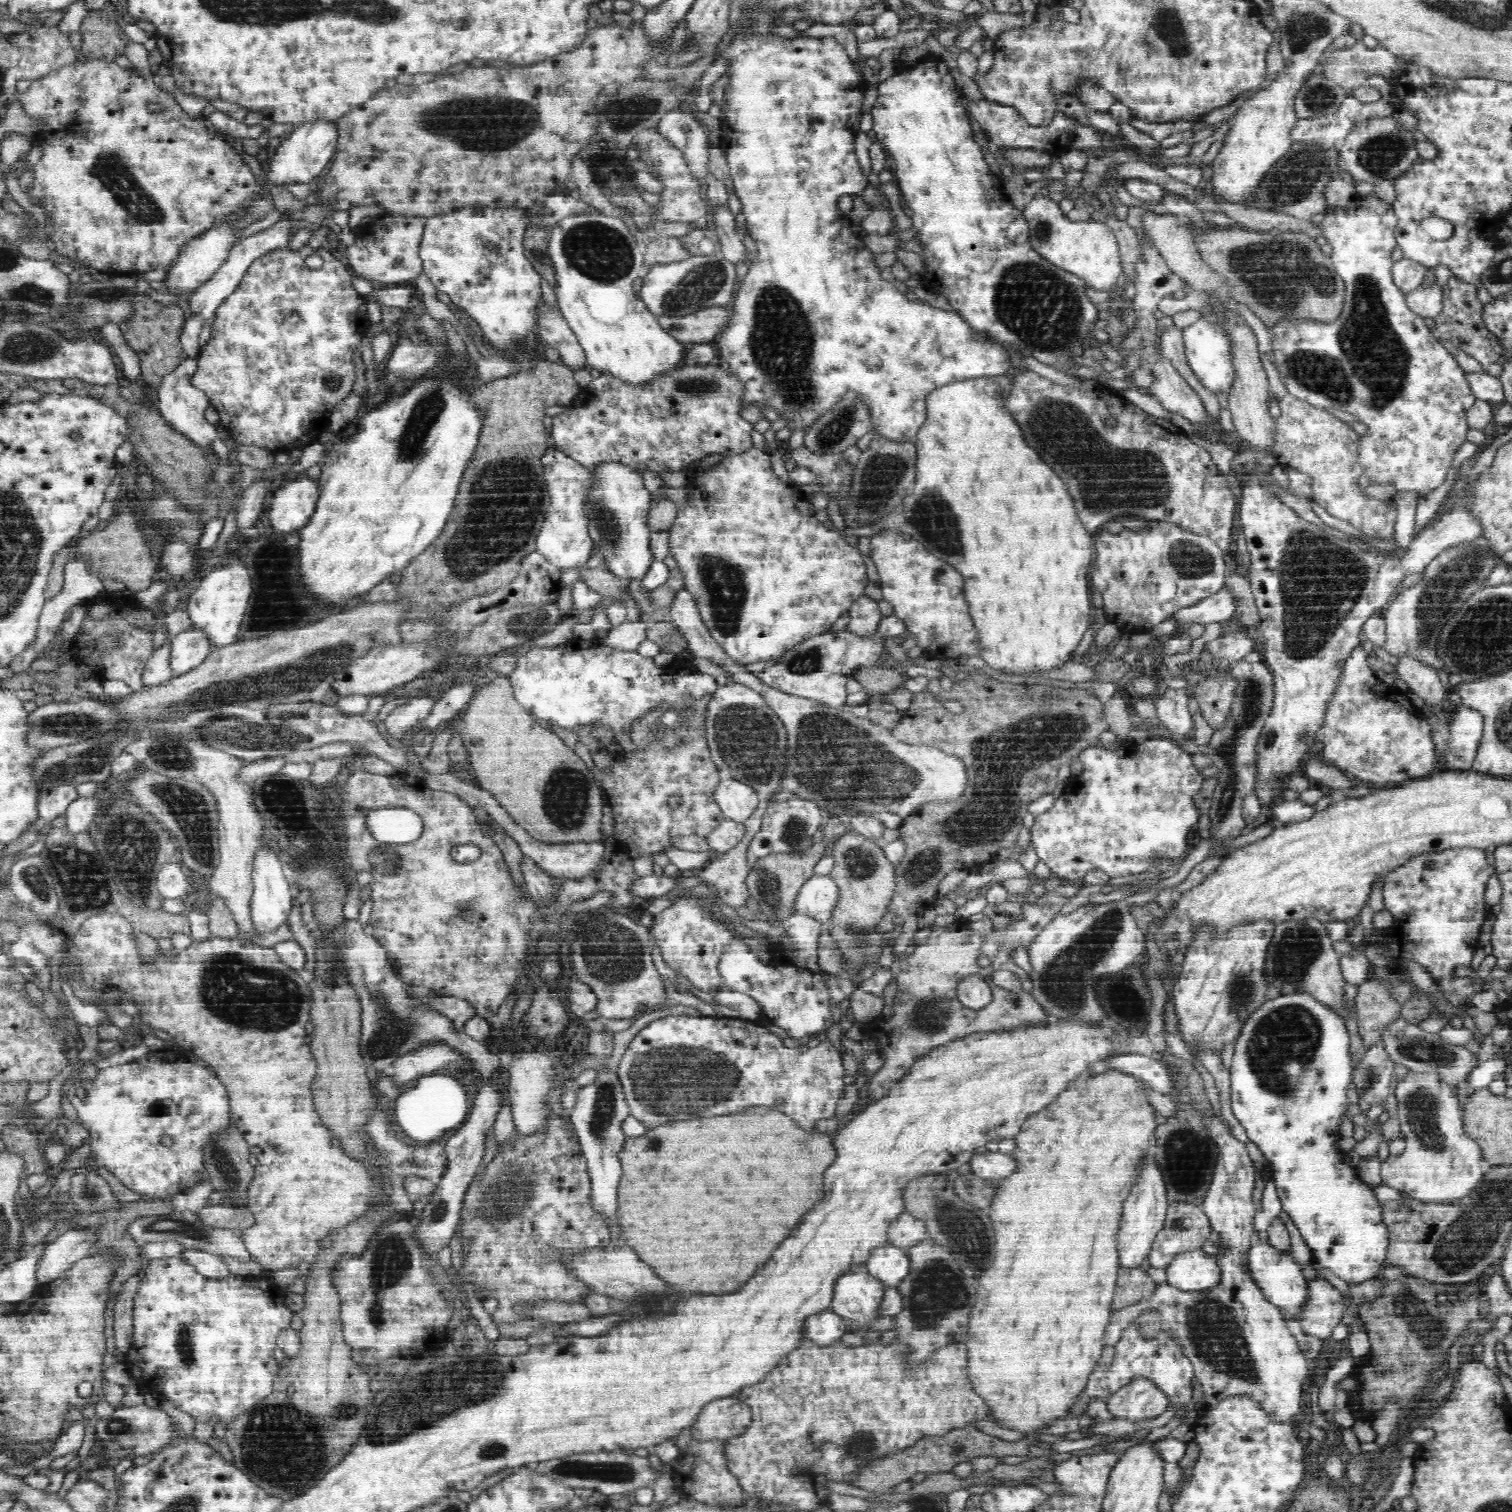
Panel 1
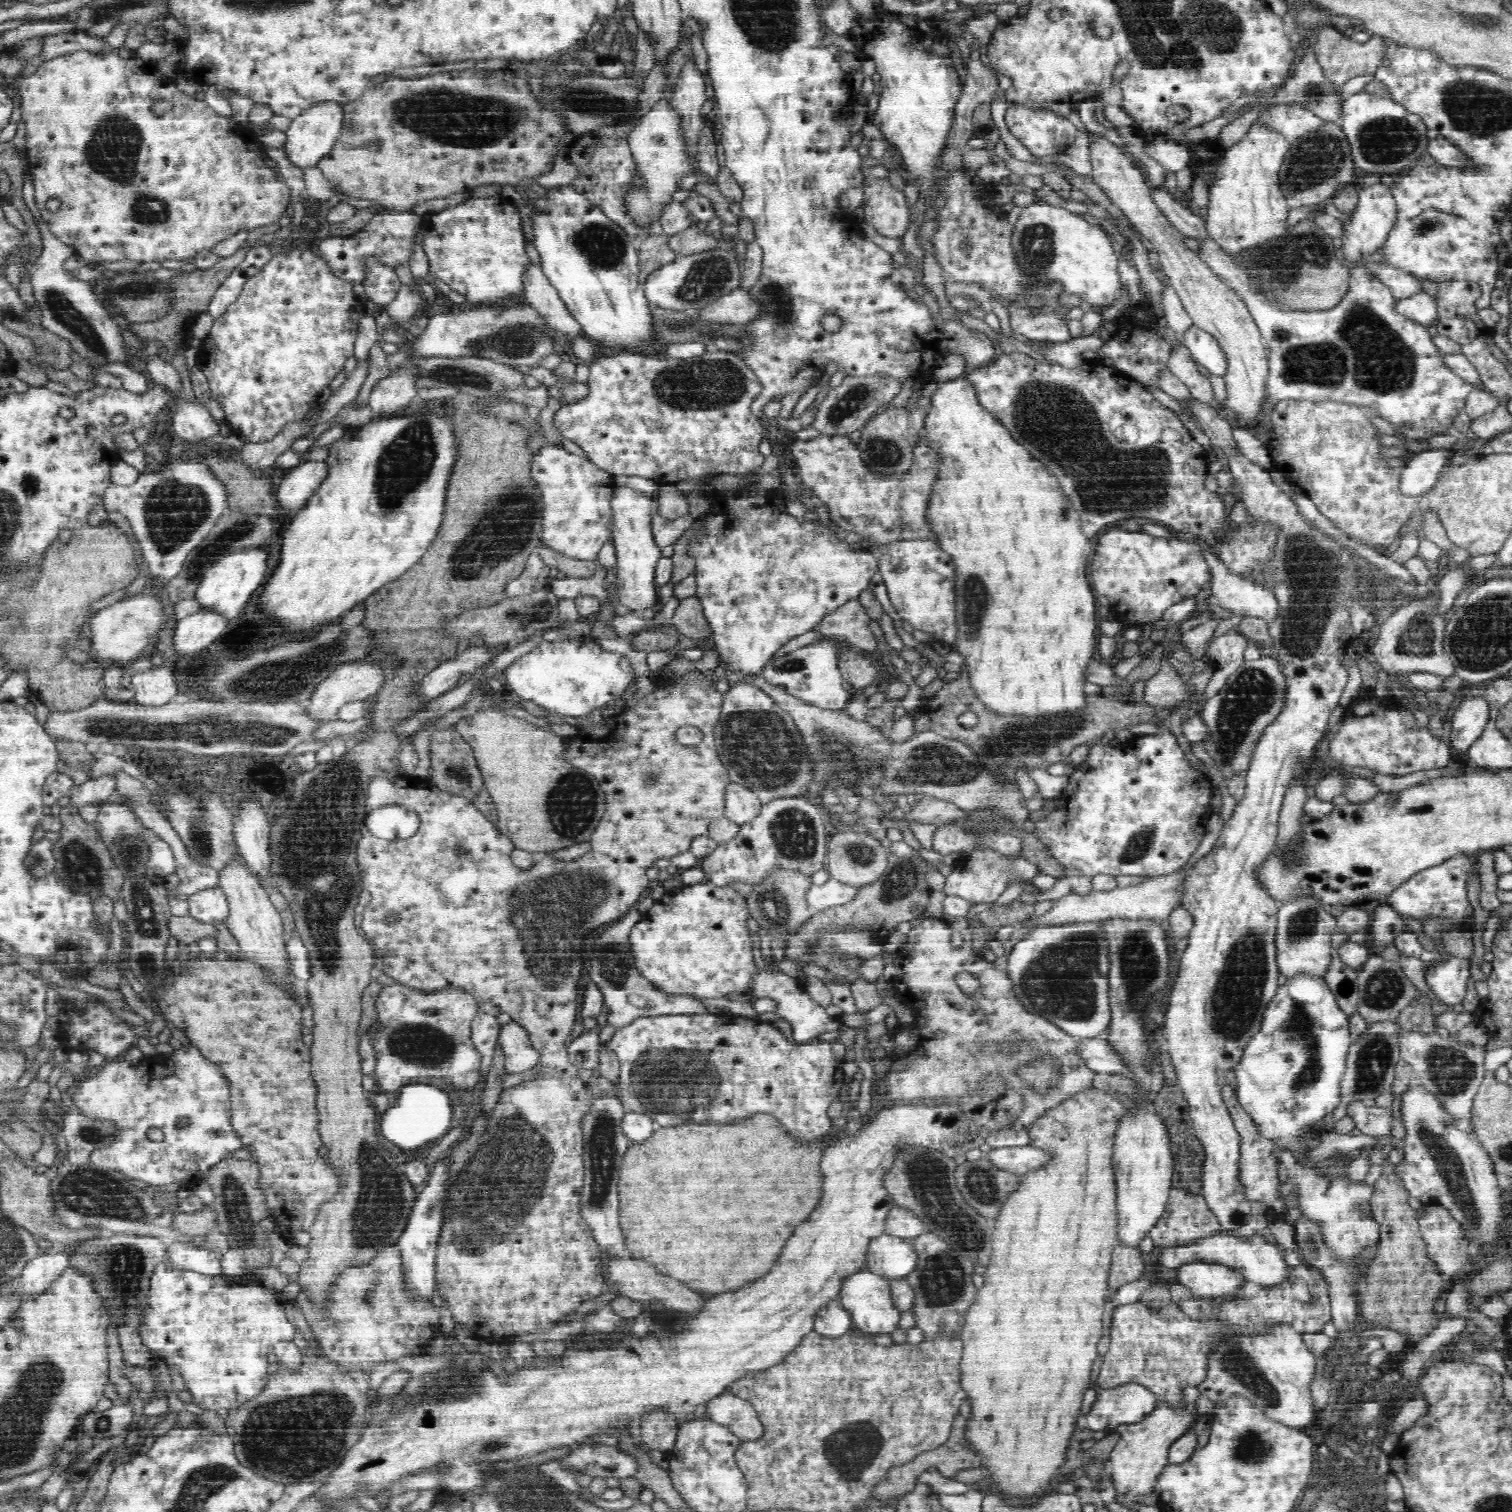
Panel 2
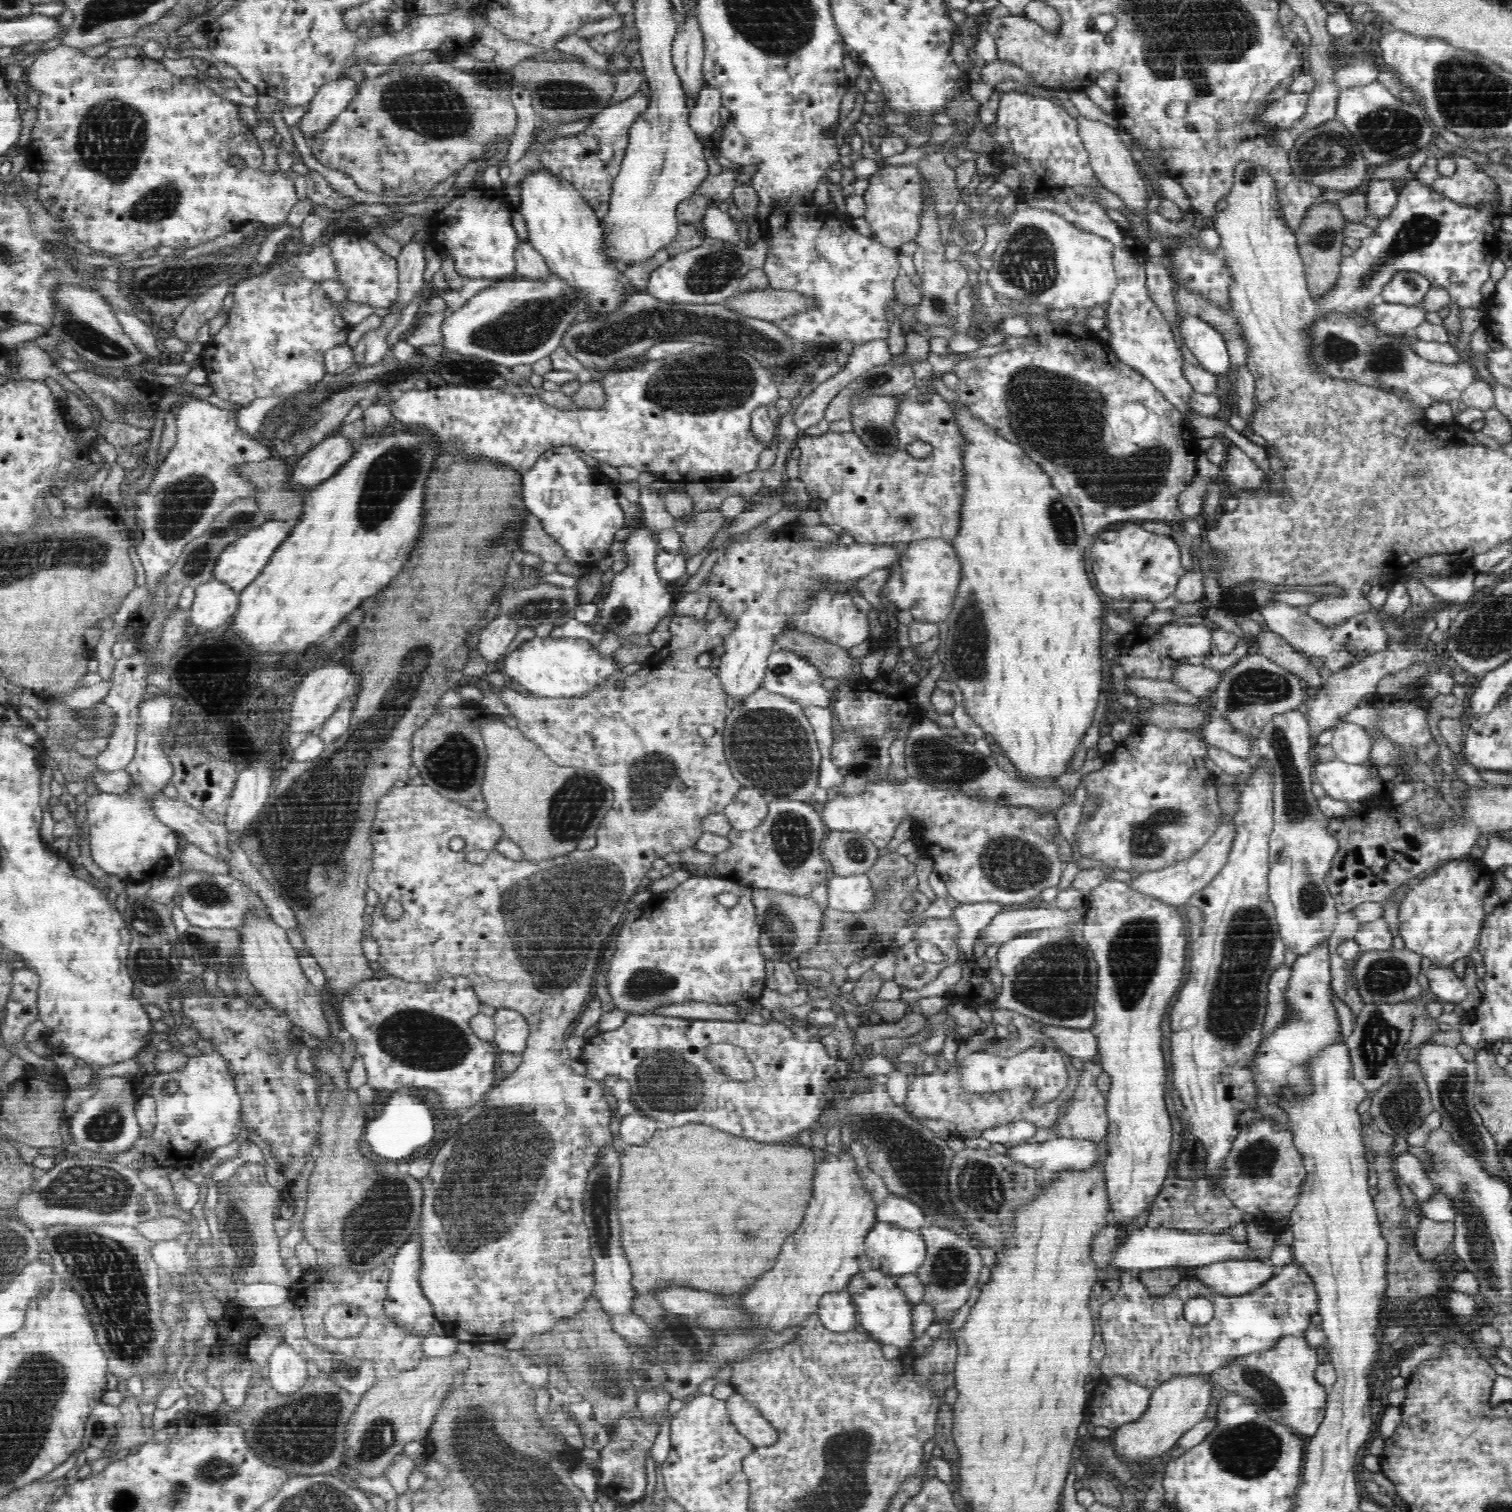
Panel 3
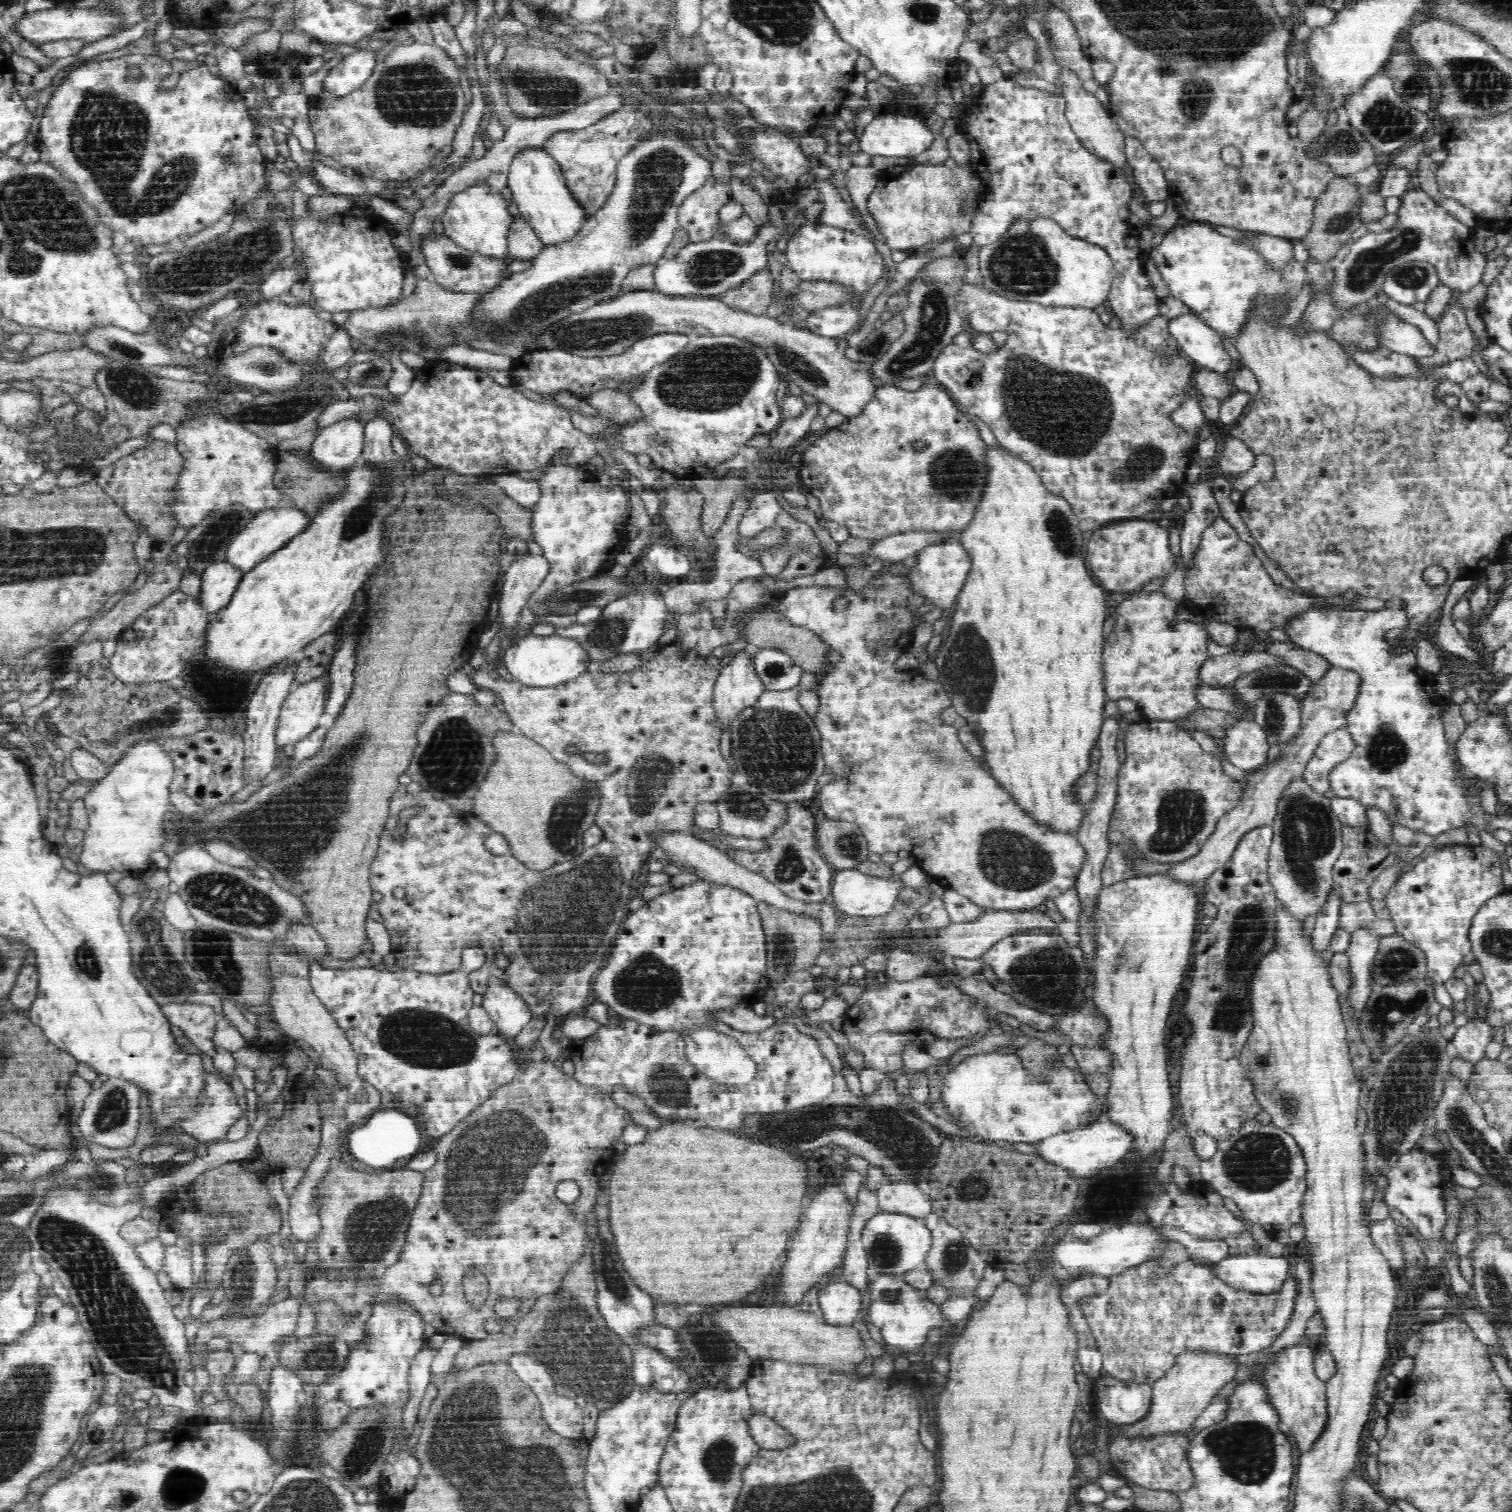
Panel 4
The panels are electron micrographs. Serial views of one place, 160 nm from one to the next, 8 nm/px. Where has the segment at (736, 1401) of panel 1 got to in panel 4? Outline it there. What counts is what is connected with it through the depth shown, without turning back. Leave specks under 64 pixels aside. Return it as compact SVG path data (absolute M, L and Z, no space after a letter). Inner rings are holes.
M753 1413L748 1420L750 1435L761 1449L782 1450L794 1446L796 1440L772 1417Z

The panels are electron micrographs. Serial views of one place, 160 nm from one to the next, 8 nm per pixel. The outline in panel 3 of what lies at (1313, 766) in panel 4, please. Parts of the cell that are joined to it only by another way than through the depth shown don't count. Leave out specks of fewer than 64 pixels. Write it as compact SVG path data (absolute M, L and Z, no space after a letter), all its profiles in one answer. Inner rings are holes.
M1360 721L1340 722L1336 725L1332 740L1329 742L1336 758L1348 764L1360 764L1371 752L1371 742L1365 727Z

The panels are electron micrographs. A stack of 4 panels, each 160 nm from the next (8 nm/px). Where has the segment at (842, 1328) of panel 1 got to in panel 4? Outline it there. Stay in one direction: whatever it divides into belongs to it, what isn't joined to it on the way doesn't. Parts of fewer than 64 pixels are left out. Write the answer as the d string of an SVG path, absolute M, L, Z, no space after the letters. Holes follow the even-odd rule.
M834 1280L820 1290L819 1313L826 1324L852 1326L861 1310L862 1298L860 1292L845 1280Z

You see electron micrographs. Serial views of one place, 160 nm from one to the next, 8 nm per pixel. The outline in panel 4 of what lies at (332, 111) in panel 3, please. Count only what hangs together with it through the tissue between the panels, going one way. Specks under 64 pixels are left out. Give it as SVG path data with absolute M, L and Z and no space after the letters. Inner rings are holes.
M361 44L330 70L323 80L323 89L346 96L372 76L376 64L375 52L367 51L367 47Z

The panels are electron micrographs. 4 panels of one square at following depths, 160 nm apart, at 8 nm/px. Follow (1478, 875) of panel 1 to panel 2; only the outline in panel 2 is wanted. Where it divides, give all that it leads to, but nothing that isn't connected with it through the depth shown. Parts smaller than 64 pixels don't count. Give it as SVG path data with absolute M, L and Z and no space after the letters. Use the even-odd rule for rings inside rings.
M1475 854L1448 859L1443 864L1412 876L1407 883L1400 884L1391 892L1387 904L1396 912L1411 915L1422 924L1436 924L1436 920L1448 920L1448 922L1459 922L1462 927L1469 925L1468 918L1474 912L1468 901L1468 878L1472 873L1477 873Z

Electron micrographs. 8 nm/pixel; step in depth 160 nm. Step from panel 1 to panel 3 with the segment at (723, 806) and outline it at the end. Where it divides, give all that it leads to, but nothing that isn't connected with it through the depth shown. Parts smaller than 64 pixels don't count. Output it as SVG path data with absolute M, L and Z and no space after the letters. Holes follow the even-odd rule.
M741 786L723 814L733 831L754 831L768 816L770 805L757 788Z

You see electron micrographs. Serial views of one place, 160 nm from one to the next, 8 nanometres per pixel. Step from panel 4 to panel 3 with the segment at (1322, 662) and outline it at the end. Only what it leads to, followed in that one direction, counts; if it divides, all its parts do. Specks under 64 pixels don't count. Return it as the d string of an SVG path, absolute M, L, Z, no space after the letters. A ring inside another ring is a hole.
M1264 625L1263 627L1264 629L1255 636L1258 653L1296 674L1307 688L1318 688L1323 684L1325 672L1311 664L1302 651L1296 650L1282 636L1270 631Z

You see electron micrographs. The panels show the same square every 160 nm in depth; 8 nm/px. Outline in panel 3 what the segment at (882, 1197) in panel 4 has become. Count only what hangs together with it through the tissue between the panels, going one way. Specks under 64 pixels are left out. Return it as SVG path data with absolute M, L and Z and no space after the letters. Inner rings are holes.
M889 1193L882 1202L876 1206L878 1221L887 1221L890 1224L898 1224L904 1229L920 1230L926 1222L926 1212L908 1197L896 1196Z

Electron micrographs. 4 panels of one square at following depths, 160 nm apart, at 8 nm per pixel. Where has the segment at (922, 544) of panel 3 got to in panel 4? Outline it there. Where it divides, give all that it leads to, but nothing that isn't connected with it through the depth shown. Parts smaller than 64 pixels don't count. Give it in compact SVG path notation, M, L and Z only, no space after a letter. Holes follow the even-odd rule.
M950 538L944 542L934 543L918 552L917 564L907 576L913 581L912 589L918 596L924 596L926 603L934 605L936 609L946 612L954 606L961 588L966 582L966 576L971 571L971 555L958 538Z

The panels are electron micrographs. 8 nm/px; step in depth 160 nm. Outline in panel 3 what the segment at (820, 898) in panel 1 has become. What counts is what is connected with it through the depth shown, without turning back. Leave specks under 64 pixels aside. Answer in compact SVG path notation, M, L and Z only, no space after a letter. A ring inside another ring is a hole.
M863 873L857 876L834 876L826 882L830 909L857 913L871 910L878 906L878 895L872 887L871 880Z

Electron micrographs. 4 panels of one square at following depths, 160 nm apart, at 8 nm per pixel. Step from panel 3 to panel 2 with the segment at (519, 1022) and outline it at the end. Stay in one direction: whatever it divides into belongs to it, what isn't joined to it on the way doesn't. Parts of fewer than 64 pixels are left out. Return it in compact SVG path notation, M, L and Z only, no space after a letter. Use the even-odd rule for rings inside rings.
M515 1021L501 1027L498 1044L505 1054L504 1068L508 1075L530 1073L539 1060L528 1031Z

